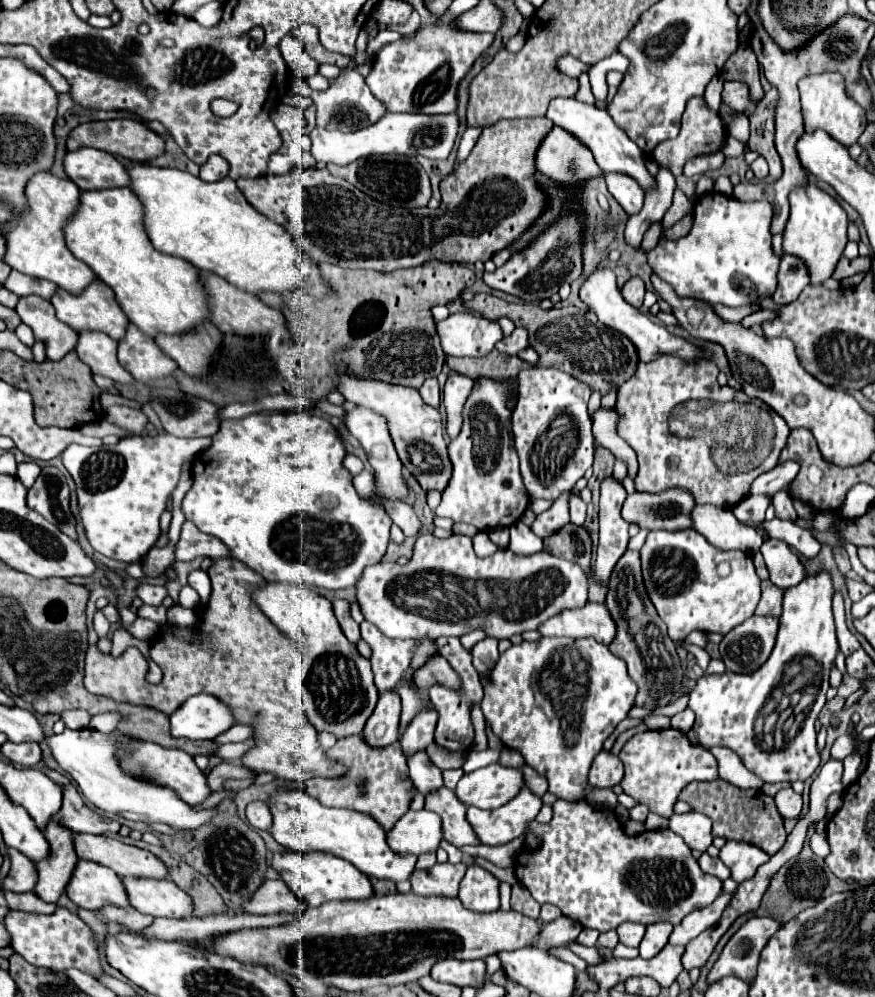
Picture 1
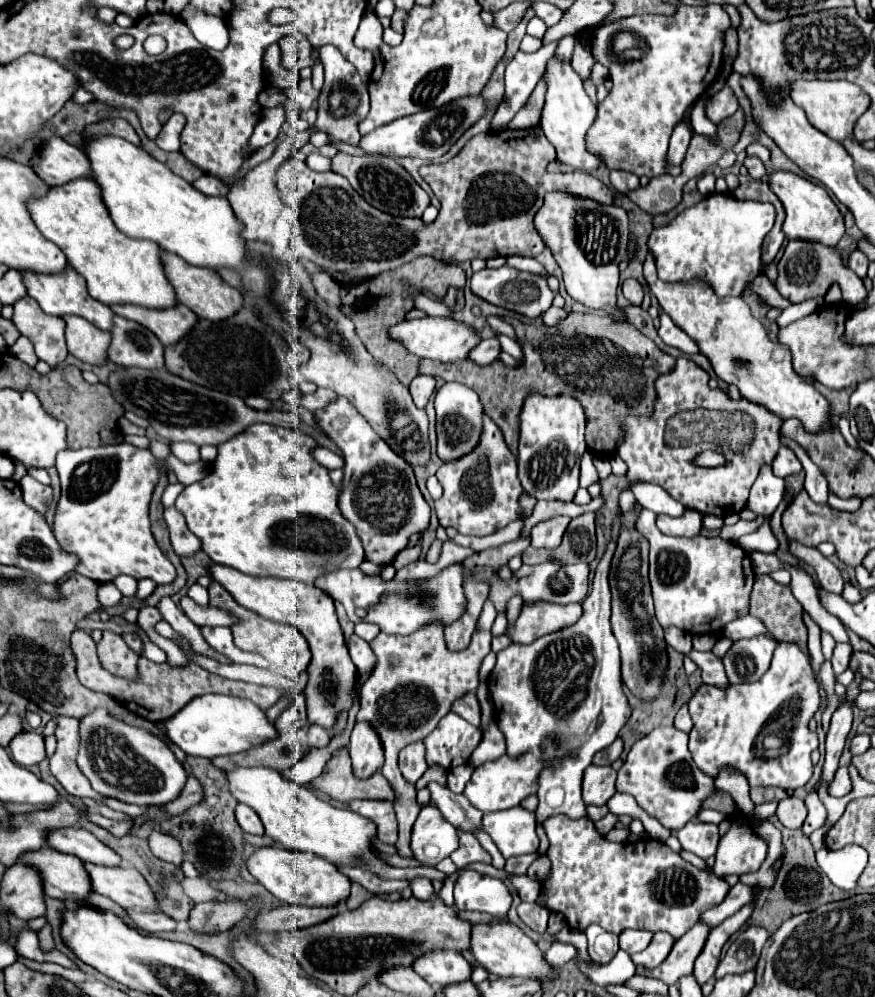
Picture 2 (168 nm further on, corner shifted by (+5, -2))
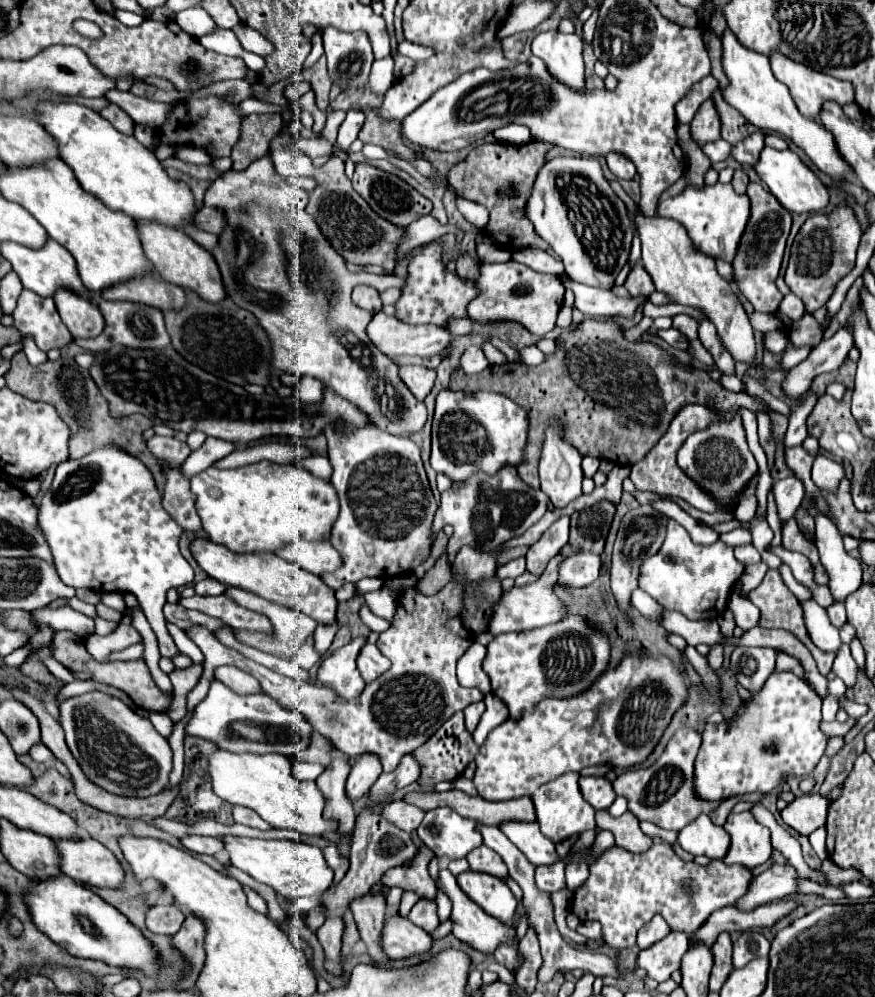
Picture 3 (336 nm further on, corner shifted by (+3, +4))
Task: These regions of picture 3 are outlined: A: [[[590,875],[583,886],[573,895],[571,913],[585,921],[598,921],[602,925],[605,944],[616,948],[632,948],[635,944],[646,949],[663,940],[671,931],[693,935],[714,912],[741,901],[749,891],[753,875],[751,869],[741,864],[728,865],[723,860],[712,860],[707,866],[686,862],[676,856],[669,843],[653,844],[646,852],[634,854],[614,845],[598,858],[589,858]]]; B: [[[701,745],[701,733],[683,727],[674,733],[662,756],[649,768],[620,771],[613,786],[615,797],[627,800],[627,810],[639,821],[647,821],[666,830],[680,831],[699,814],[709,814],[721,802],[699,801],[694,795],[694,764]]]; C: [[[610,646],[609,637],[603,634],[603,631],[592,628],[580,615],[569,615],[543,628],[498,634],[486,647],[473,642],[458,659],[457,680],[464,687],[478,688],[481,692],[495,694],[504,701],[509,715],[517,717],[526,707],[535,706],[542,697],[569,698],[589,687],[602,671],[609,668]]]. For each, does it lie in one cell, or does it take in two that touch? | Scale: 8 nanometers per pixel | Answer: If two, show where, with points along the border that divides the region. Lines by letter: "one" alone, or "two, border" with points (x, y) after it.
A: two, border (672, 930), (657, 914), (637, 932), (637, 943)
B: one
C: two, border (486, 647), (485, 656), (481, 661), (481, 668), (488, 679), (491, 692)

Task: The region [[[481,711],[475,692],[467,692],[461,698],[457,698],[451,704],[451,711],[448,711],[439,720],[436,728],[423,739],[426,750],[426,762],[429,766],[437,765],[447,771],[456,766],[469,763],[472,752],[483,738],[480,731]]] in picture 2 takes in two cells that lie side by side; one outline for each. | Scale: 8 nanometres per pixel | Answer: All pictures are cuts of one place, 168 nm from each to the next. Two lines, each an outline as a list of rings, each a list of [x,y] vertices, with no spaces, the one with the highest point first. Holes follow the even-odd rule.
[[[467,692],[461,698],[457,698],[451,704],[451,711],[461,716],[472,726],[479,727],[481,721],[481,711],[475,692]]]
[[[448,711],[423,739],[426,762],[429,766],[437,765],[447,771],[468,764],[470,755],[482,738],[480,727],[472,726],[461,716]]]

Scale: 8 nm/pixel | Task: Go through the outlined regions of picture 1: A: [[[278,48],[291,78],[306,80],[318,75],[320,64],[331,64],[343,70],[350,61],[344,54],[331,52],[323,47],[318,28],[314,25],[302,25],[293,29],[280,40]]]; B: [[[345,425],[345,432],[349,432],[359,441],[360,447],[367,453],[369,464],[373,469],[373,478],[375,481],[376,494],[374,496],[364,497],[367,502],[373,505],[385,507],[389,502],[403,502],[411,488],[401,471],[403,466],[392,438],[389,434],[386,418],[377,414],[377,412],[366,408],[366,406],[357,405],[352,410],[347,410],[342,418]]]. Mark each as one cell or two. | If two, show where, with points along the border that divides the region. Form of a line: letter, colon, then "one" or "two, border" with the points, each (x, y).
A: two, border (290, 32), (304, 48), (318, 64)
B: one

